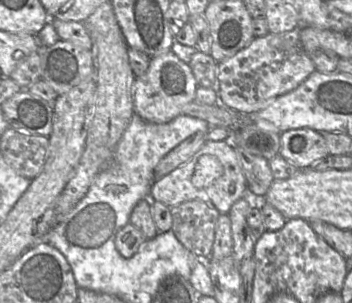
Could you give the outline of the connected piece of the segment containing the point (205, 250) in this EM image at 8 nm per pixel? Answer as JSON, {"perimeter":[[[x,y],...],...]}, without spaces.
{"perimeter":[[[192,200],[170,208],[172,228],[178,241],[197,258],[210,258],[215,239],[219,211],[211,204],[201,200]]]}

